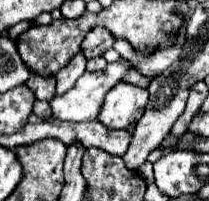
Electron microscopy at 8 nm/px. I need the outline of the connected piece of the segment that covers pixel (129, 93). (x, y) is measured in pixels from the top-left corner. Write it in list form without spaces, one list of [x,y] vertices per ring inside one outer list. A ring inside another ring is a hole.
[[[123,84],[109,90],[103,100],[103,110],[99,110],[99,122],[111,130],[125,130],[133,126],[147,106],[149,92],[139,86]]]

